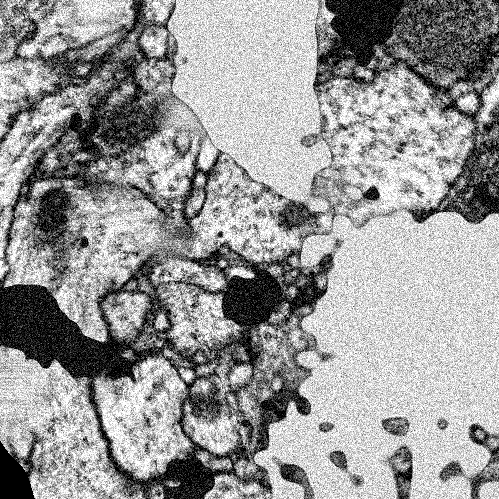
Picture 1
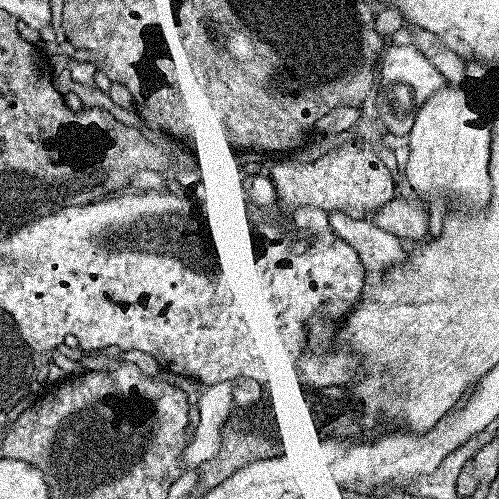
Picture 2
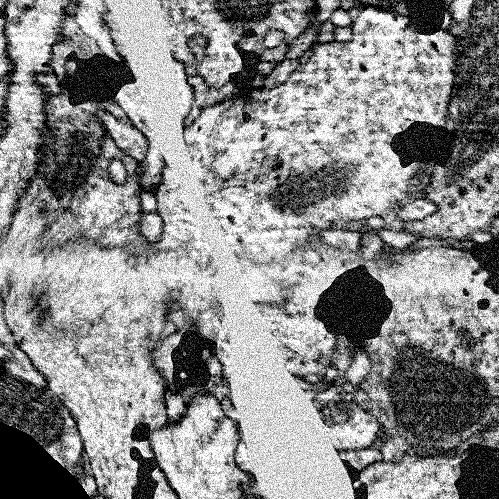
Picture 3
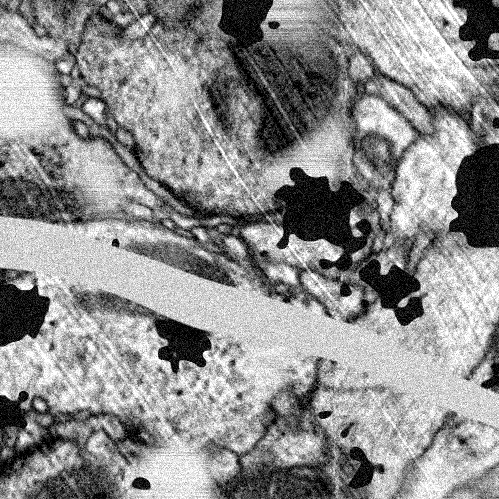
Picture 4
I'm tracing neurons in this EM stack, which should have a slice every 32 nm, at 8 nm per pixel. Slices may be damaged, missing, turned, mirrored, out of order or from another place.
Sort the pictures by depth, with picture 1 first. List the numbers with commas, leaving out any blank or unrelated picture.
1, 3, 4, 2

